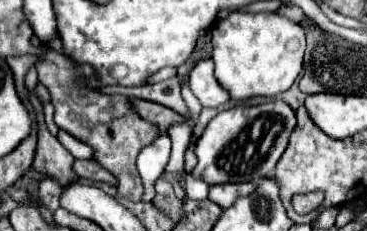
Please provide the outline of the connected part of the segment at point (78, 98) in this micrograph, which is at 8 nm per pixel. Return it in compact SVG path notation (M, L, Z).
M46 47L46 51L38 57L36 69L40 83L44 83L52 95L52 105L56 109L56 125L94 149L92 159L116 177L116 191L120 197L130 199L134 203L142 201L144 185L136 169L136 157L144 147L158 139L158 127L142 119L134 109L132 101L124 95L88 93L86 89L80 89L80 85L72 81L72 73L68 73L68 59L50 47Z

